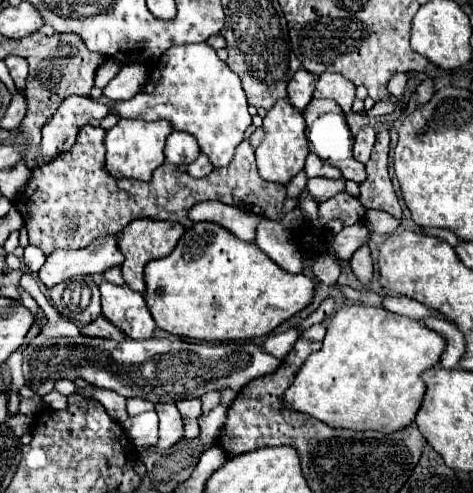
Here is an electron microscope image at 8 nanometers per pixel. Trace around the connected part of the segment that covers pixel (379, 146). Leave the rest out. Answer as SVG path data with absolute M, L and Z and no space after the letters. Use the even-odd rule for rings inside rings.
M381 131L377 135L377 143L373 147L371 159L365 163L367 181L363 181L359 185L361 187L359 201L367 209L387 211L393 217L401 219L399 199L395 195L395 189L393 189L389 173L387 173L387 153L389 153L389 131Z

